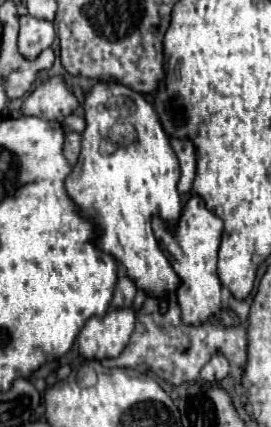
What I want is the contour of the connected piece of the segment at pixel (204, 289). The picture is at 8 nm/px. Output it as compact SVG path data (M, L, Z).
M193 194L183 206L183 212L175 226L169 226L163 218L155 216L153 232L161 250L167 254L175 274L181 280L181 286L177 288L177 300L179 300L183 322L197 326L205 322L209 316L219 314L221 282L217 278L217 250L223 234L223 220L207 210L203 198Z

